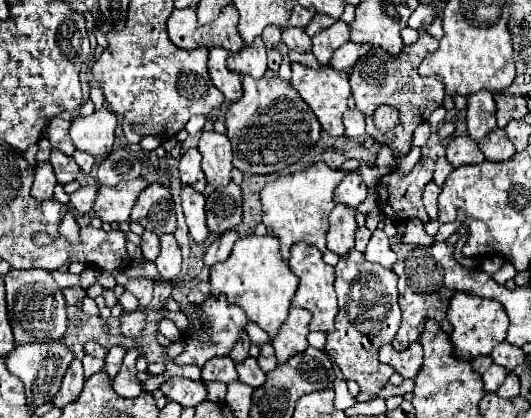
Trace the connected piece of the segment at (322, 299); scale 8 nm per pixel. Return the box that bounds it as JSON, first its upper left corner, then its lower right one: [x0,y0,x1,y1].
[288,242,338,332]

